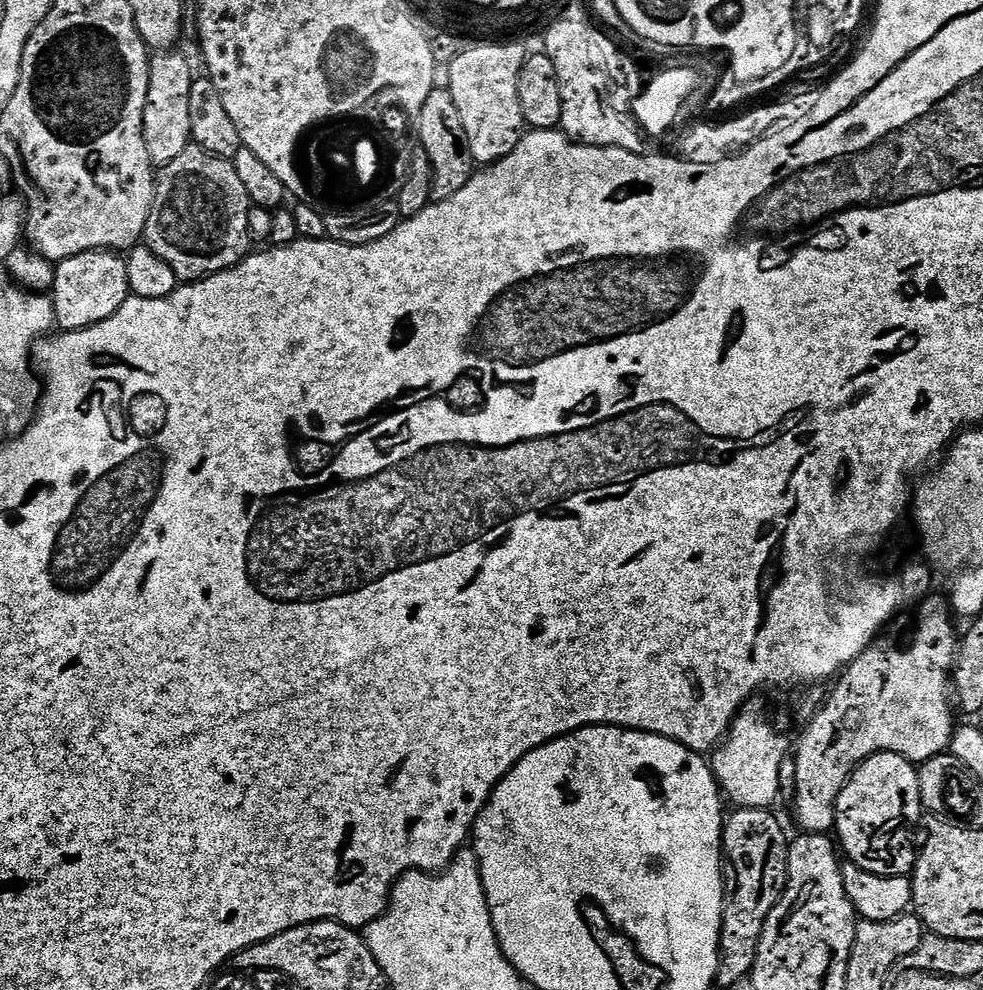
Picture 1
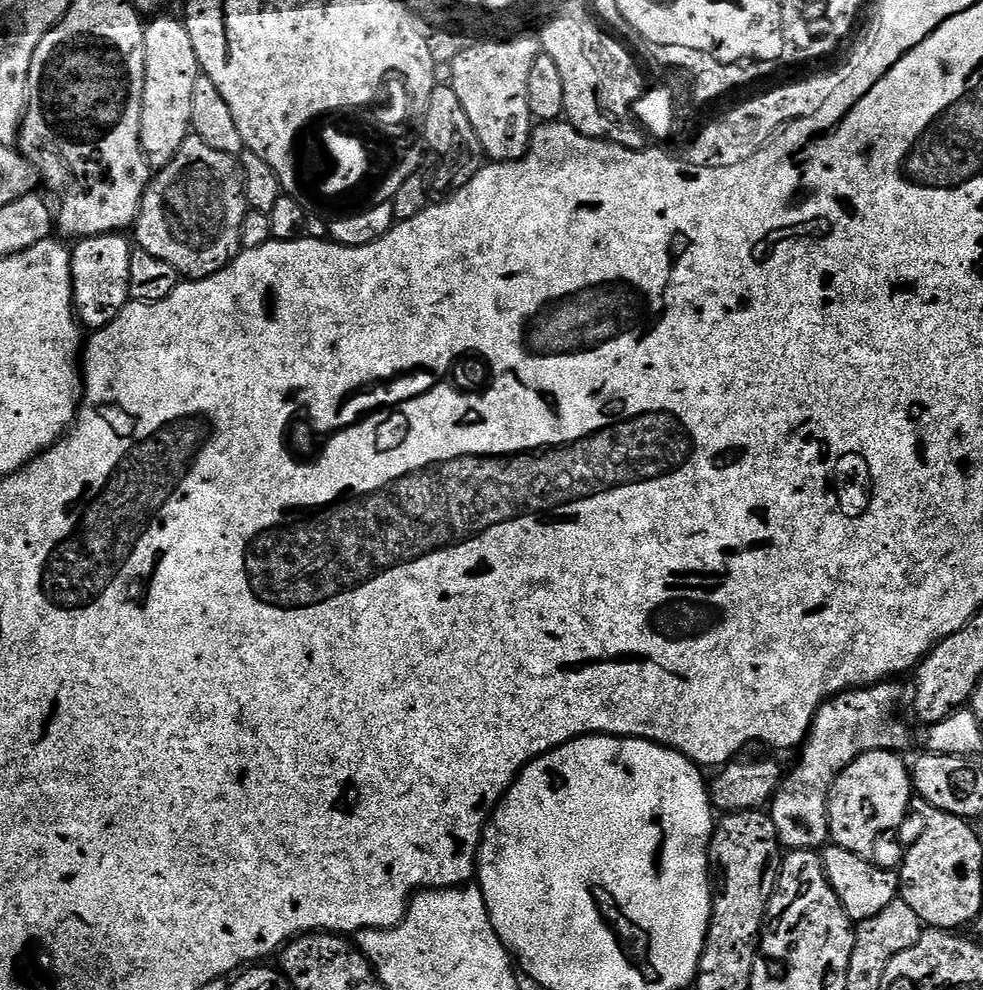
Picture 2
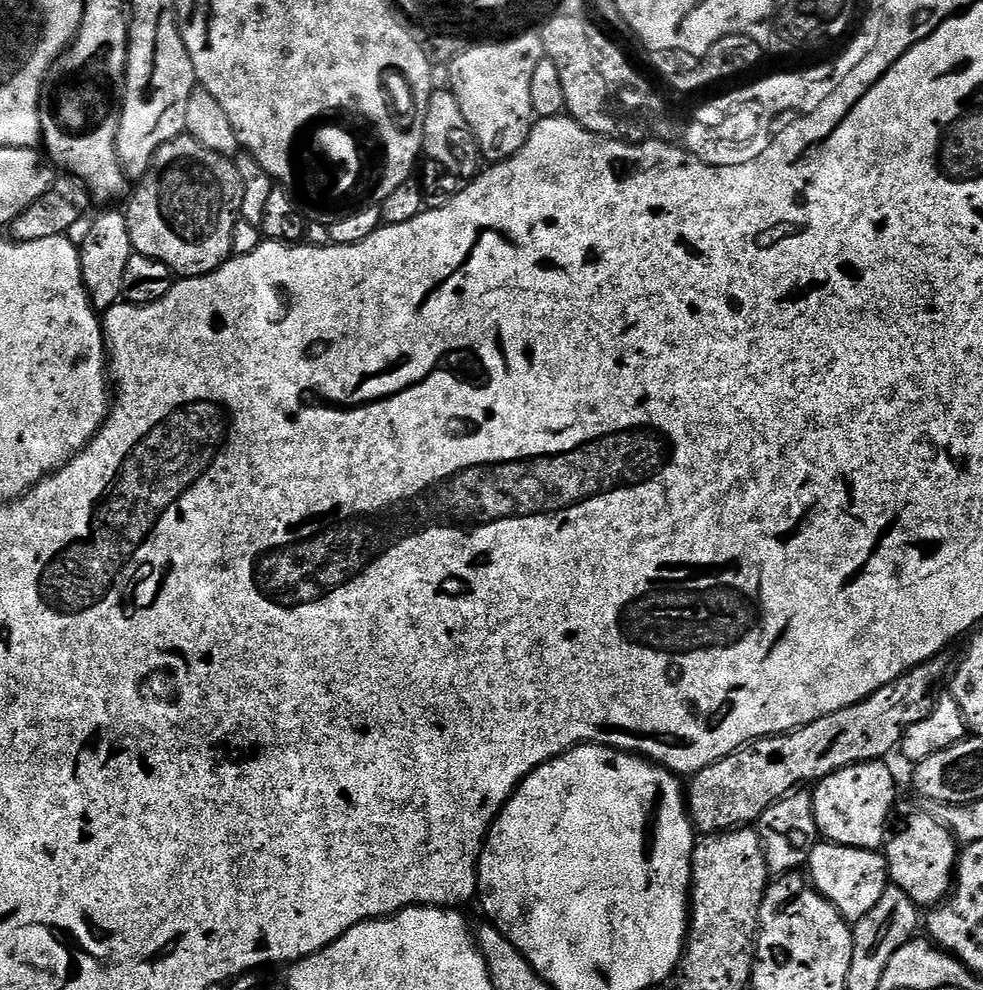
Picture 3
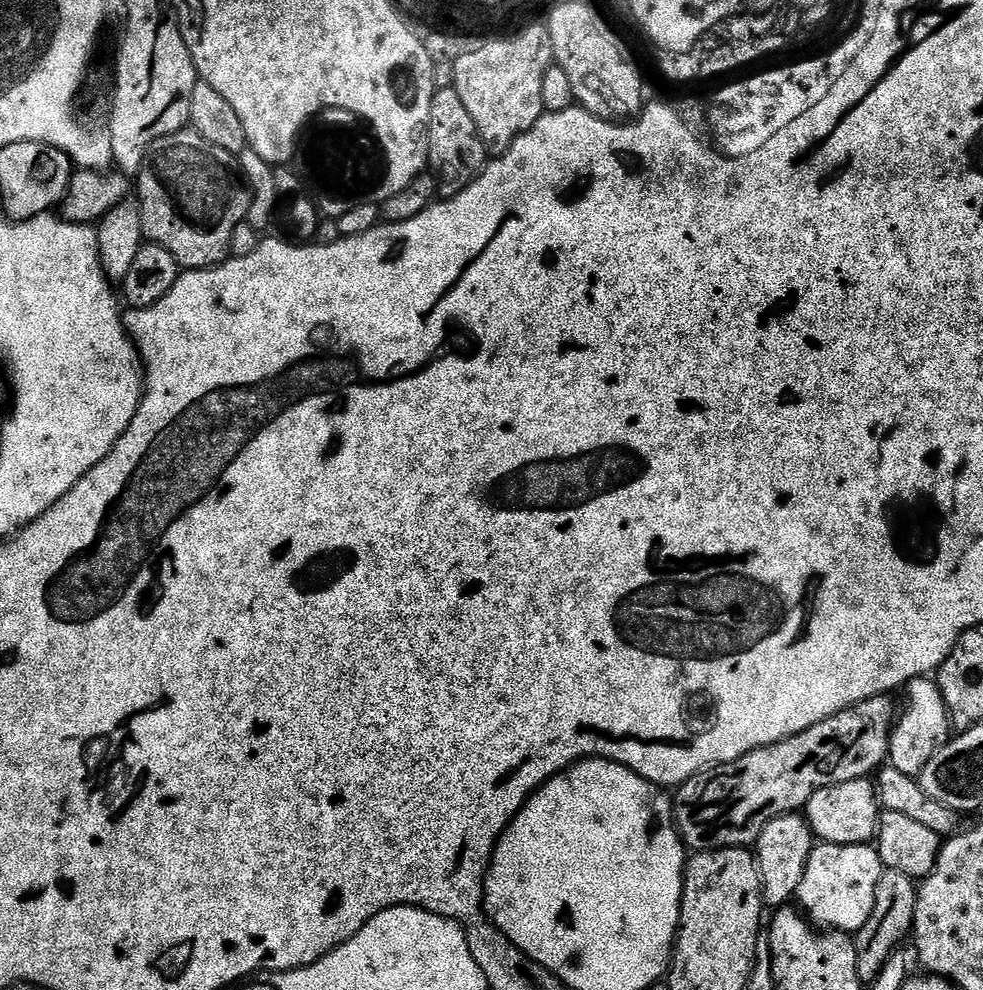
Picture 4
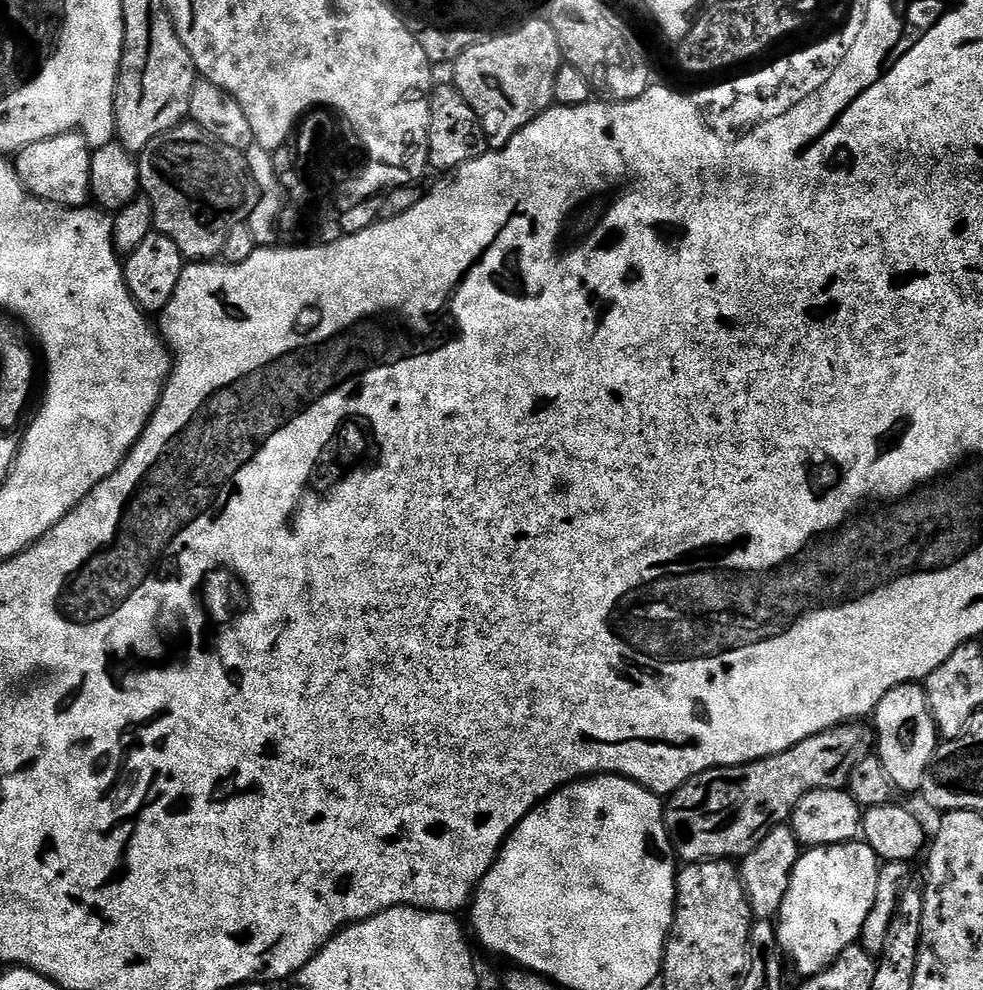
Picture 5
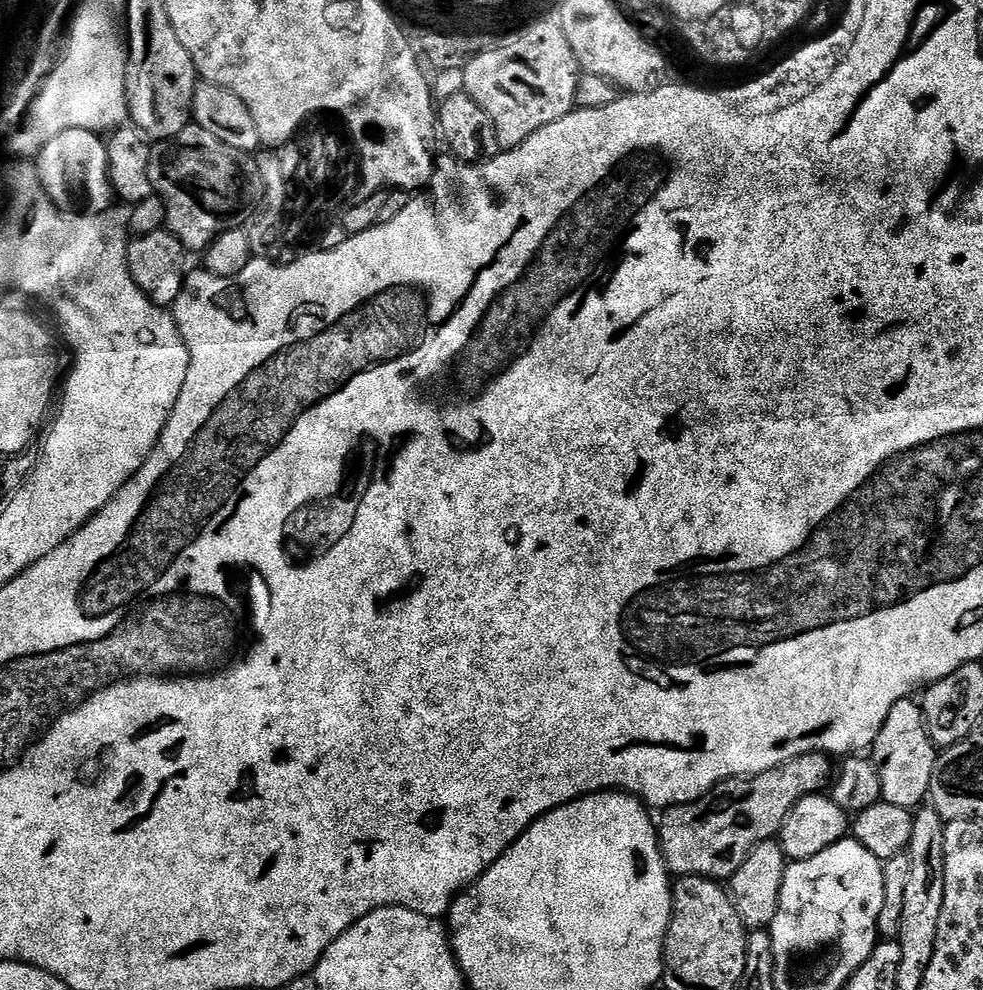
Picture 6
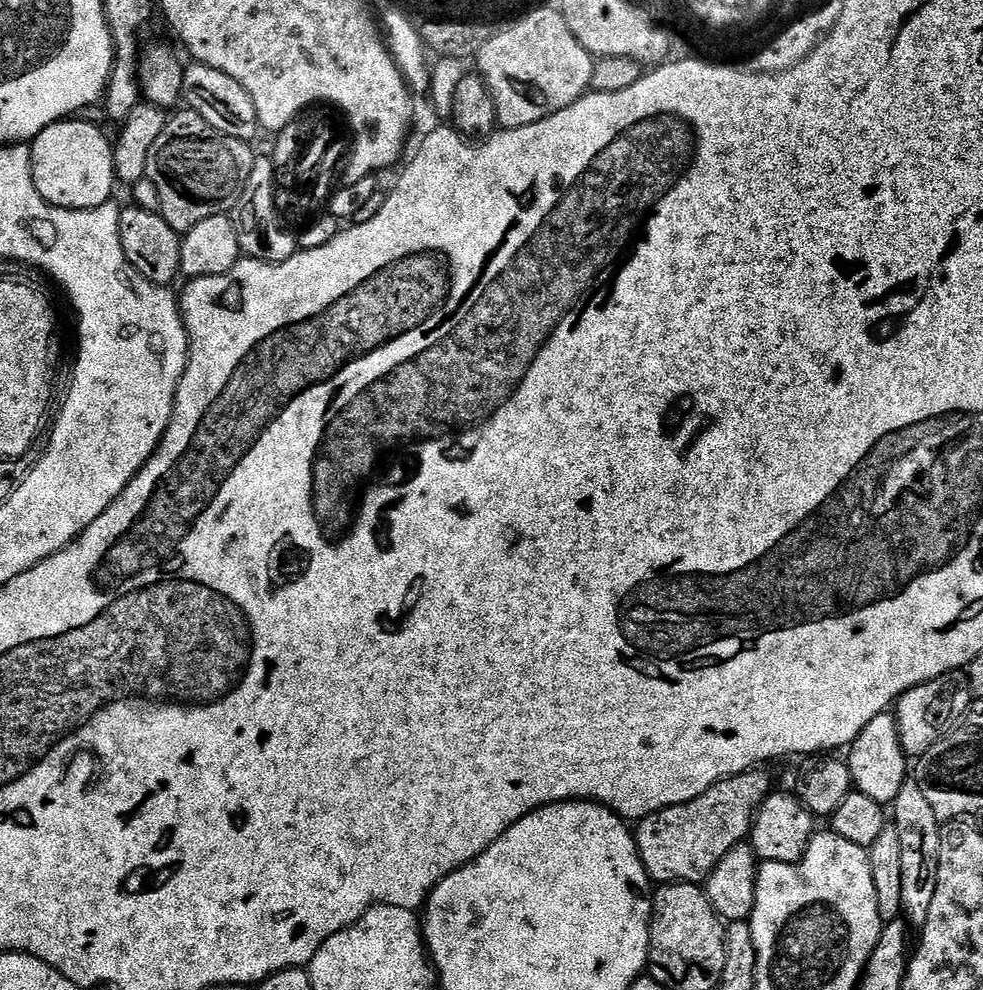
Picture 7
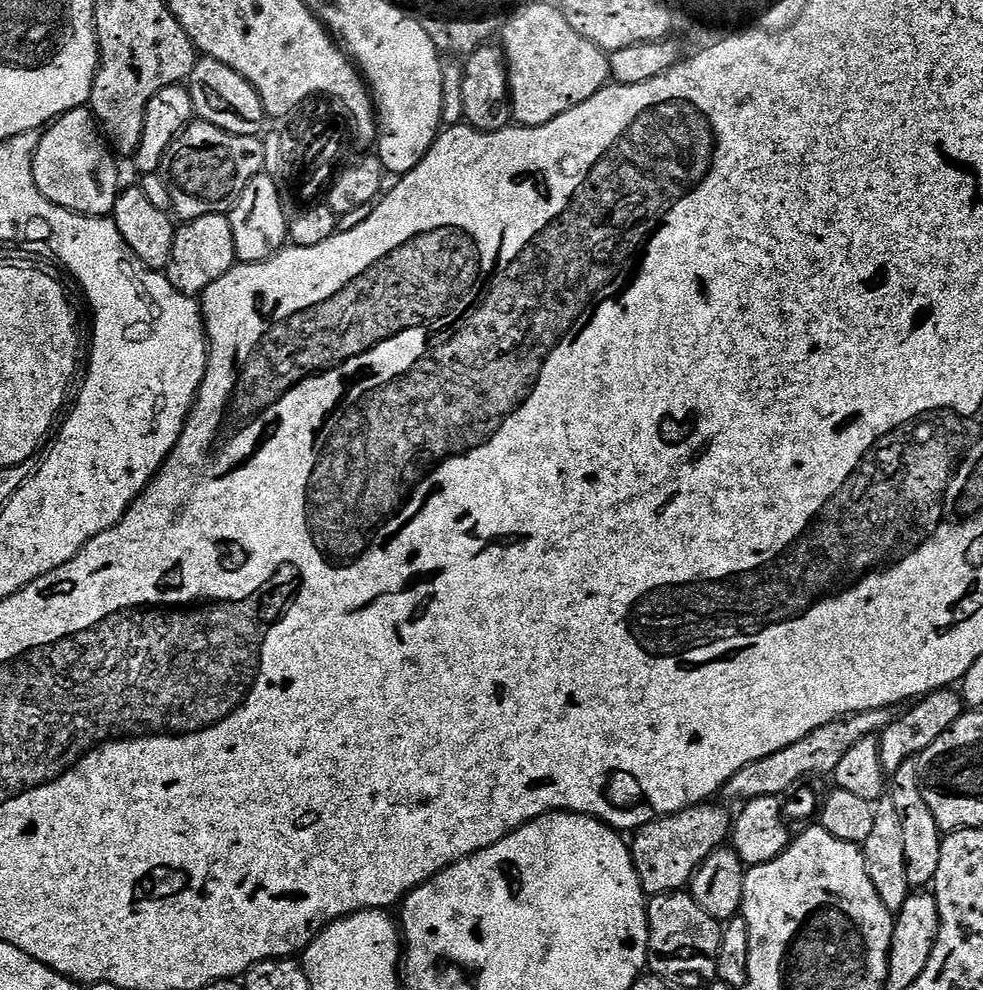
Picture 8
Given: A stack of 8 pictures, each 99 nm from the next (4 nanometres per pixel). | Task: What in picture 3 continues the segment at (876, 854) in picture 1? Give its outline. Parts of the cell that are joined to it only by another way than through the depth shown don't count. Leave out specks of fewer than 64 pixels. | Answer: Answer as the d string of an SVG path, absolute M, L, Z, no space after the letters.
M884 760L855 764L815 785L811 791L814 818L825 841L851 848L880 850L885 847L884 831L896 804L896 776L886 765Z

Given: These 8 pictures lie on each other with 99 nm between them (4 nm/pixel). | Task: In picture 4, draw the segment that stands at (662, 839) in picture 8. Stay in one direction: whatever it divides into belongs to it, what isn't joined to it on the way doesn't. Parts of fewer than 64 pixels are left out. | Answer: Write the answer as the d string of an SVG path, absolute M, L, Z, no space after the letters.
M885 694L863 700L810 726L797 736L756 748L729 764L718 764L691 776L686 783L679 785L674 796L674 819L681 840L693 853L752 846L771 820L803 809L818 790L871 777L888 760L892 726L898 715L898 704L892 699L891 695Z

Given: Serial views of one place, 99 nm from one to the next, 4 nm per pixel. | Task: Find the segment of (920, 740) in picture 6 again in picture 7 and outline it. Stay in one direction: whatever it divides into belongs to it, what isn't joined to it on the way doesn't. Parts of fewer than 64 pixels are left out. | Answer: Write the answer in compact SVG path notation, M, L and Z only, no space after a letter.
M891 711L878 714L878 718L871 720L862 734L858 734L856 741L847 749L846 763L855 791L885 806L891 805L898 798L898 790L902 790L905 780L910 776L910 760L904 755L896 717Z

